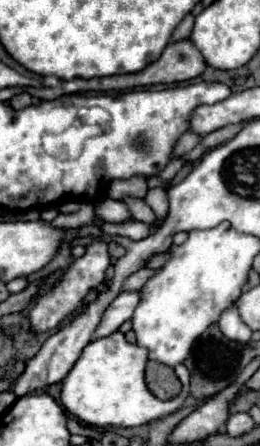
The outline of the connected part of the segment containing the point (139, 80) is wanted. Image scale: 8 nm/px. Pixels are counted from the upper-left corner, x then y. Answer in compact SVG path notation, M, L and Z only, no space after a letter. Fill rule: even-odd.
M178 40L172 42L164 48L162 56L152 62L150 66L146 66L144 70L140 70L138 74L118 74L118 76L106 76L106 78L90 78L90 80L70 80L70 82L62 82L56 88L26 88L24 92L28 92L30 96L36 96L40 100L54 100L60 98L62 94L74 94L74 92L110 92L110 90L132 90L132 88L140 88L140 86L152 86L152 84L174 84L174 82L184 82L184 80L192 80L196 76L200 76L206 68L206 62L202 58L202 54L198 52L198 48L190 42L190 40Z

